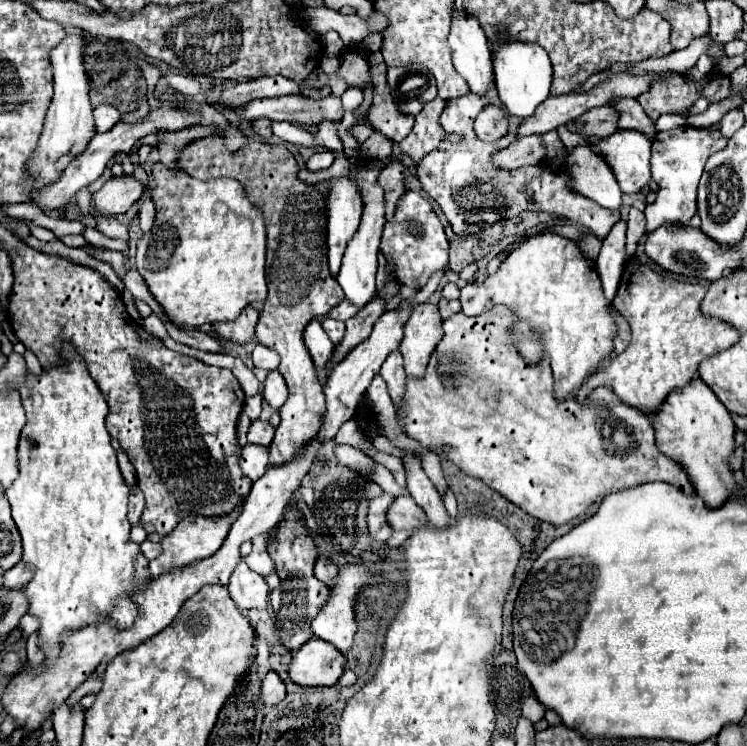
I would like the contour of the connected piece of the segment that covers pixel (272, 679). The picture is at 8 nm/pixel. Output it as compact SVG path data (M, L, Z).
M271 669L263 679L263 703L265 705L277 705L285 699L285 683L279 679L279 675Z

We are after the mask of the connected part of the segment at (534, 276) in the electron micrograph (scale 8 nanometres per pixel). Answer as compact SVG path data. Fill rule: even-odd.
M541 233L537 237L527 239L521 243L497 269L497 273L489 275L483 283L471 283L460 291L459 301L463 305L463 313L469 317L479 315L481 311L489 311L495 305L507 305L523 319L513 331L513 339L519 345L523 357L533 363L543 357L551 359L551 369L555 377L555 395L557 399L569 399L575 391L583 385L583 381L599 369L601 361L613 351L613 339L617 335L617 325L611 315L611 305L603 295L601 279L597 275L597 267L591 259L587 259L579 245L571 239L565 239L557 233ZM533 331L539 331L543 337L541 341L533 339Z

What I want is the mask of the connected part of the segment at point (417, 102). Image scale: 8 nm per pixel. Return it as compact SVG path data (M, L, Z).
M425 65L389 67L387 81L397 107L405 115L417 115L425 103L437 97L437 83Z

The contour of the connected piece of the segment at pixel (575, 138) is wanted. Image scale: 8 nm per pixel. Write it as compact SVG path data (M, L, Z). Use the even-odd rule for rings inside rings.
M565 125L559 126L556 130L568 152L578 145L585 144L584 139L579 134L570 132Z

